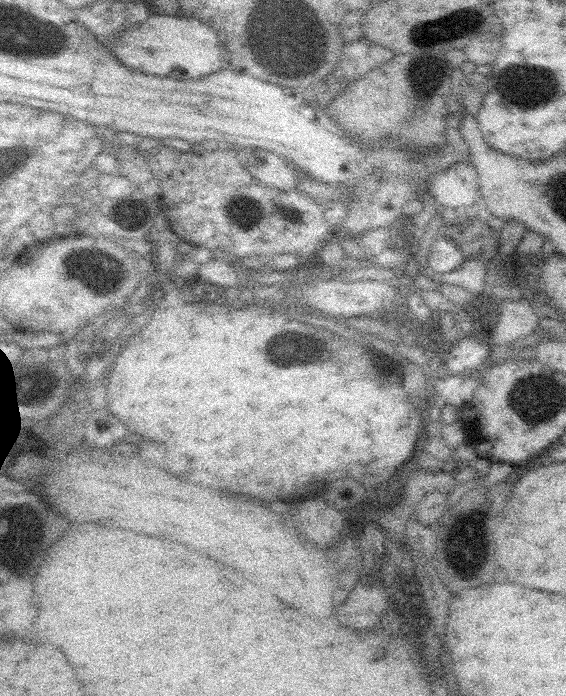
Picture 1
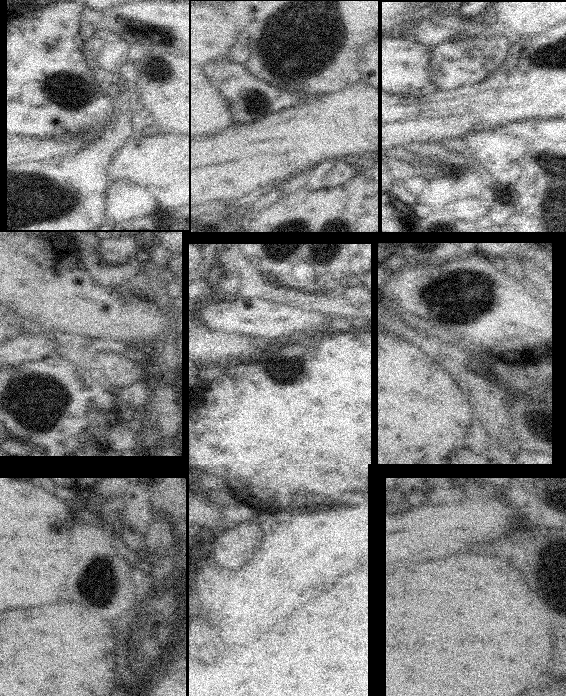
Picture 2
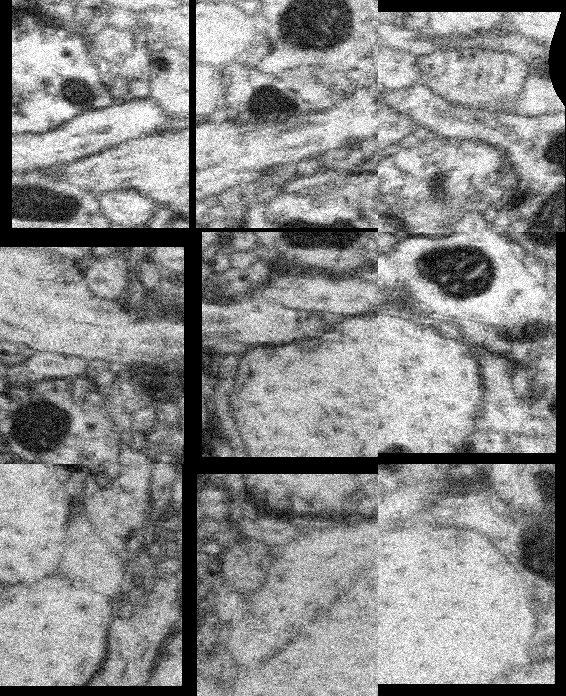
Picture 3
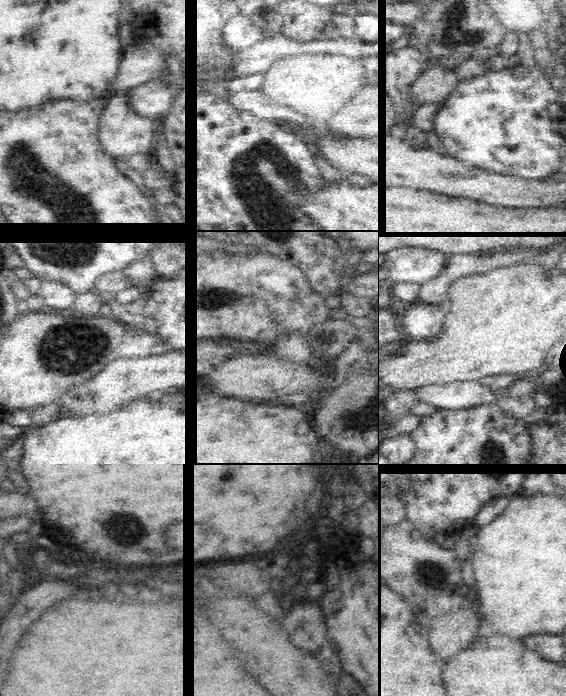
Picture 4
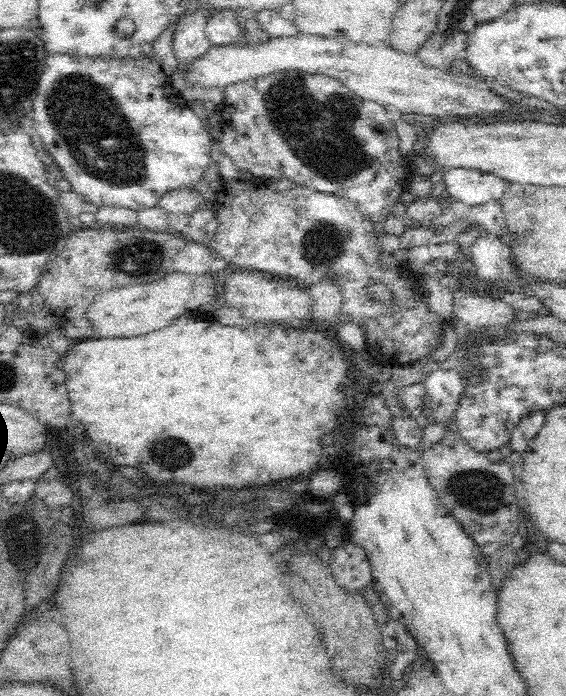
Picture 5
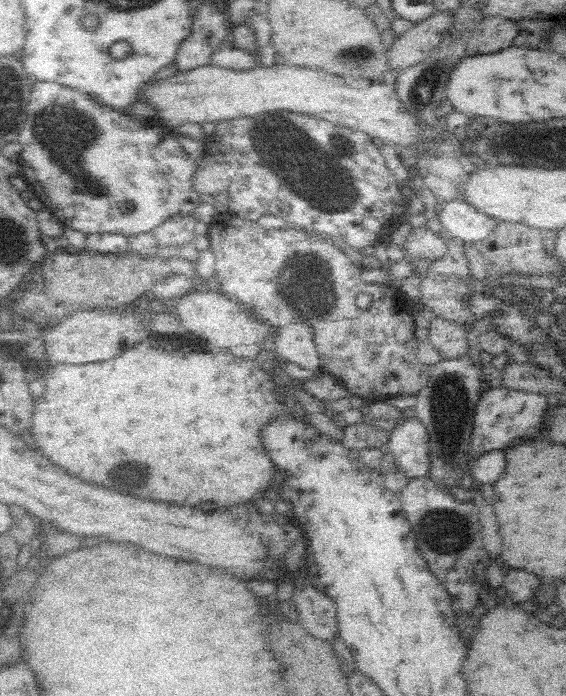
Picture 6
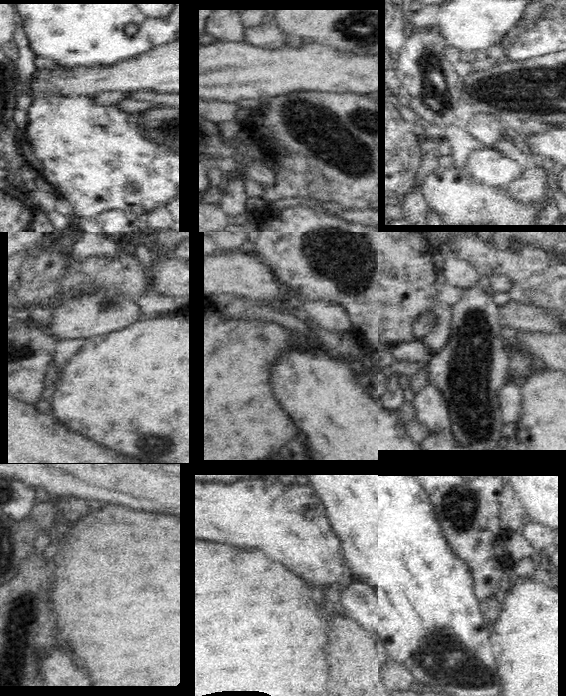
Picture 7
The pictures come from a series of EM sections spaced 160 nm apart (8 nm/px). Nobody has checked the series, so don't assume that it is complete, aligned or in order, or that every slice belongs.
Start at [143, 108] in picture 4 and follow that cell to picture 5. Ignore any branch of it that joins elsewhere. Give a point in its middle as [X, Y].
[221, 29]

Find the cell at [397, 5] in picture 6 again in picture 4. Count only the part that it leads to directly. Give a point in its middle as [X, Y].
[368, 28]

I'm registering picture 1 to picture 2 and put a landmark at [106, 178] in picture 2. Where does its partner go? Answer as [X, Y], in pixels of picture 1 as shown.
[481, 175]

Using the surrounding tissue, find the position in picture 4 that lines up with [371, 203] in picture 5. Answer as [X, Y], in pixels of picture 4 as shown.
[327, 278]

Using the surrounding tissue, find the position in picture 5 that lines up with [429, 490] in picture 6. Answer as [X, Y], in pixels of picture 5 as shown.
[456, 455]

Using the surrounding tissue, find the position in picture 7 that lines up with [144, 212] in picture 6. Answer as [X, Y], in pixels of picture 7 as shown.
[148, 183]

